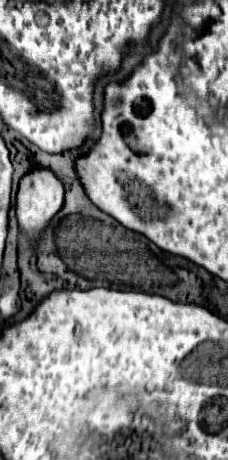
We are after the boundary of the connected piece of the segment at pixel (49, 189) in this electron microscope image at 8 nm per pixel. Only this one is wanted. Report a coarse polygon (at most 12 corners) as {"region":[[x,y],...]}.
{"region":[[36,166],[16,196],[20,230],[38,238],[64,202],[64,184]]}

